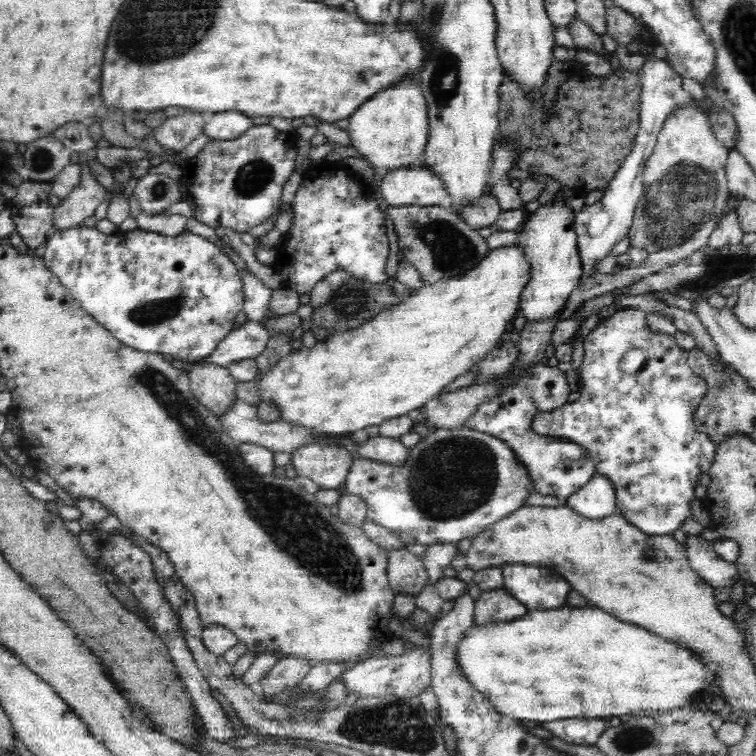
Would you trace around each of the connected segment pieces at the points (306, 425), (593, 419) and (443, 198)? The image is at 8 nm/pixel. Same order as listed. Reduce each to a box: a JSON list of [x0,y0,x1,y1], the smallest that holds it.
[[252,246,528,435],[533,307,717,534],[381,168,451,208]]

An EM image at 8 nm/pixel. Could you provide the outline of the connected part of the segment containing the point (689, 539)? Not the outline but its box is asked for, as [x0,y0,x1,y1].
[683,534,741,587]

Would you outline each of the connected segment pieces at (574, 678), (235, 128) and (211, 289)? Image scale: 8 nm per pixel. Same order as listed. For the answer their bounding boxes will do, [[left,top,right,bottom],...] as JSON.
[[454,606,713,723],[204,112,250,140],[43,224,244,364]]

